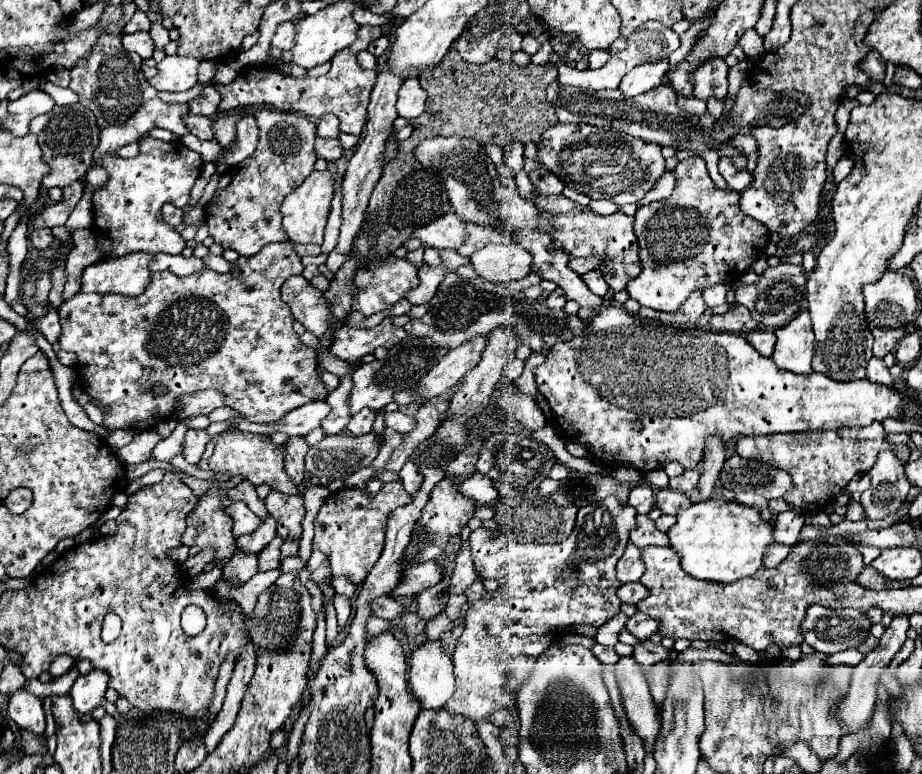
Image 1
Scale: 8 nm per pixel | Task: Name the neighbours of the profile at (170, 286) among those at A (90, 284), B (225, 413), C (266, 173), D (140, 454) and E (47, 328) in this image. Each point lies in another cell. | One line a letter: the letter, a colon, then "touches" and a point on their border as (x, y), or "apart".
A: touches (117, 293)
B: touches (235, 410)
C: touches (261, 248)
D: touches (145, 429)
E: touches (59, 324)

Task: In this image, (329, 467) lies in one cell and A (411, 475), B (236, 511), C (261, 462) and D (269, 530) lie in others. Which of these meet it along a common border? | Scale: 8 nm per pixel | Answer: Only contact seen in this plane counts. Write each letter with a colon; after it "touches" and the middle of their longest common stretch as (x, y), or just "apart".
A: apart
B: apart
C: apart
D: apart

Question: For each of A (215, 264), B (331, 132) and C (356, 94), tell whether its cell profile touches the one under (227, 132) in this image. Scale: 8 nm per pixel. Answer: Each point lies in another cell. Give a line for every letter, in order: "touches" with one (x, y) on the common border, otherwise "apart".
A: apart
B: apart
C: touches (226, 112)

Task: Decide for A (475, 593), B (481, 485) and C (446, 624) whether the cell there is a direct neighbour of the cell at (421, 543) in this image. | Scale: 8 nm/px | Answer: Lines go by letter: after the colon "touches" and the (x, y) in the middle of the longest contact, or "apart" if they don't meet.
A: apart
B: touches (465, 495)
C: apart

